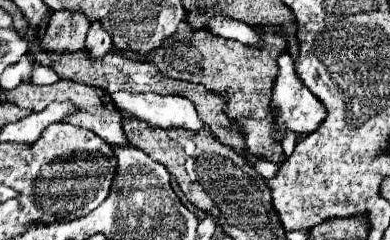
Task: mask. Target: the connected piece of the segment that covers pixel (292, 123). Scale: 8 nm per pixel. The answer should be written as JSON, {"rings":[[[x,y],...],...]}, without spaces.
{"rings":[[[283,52],[277,58],[277,66],[279,66],[279,72],[275,76],[275,86],[273,86],[271,102],[269,102],[269,112],[273,116],[273,132],[271,132],[271,138],[273,138],[273,142],[281,144],[285,140],[285,134],[287,132],[295,132],[297,138],[313,134],[319,128],[319,124],[325,120],[327,110],[321,104],[321,100],[317,100],[309,92],[309,88],[305,88],[305,84],[301,82],[301,78],[297,76],[297,72],[293,70],[293,58],[287,52]]]}

